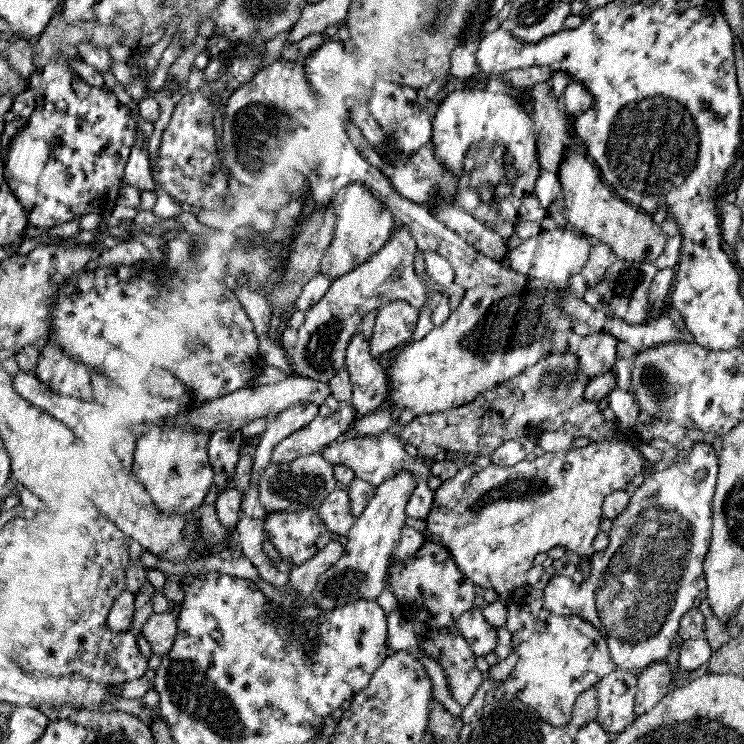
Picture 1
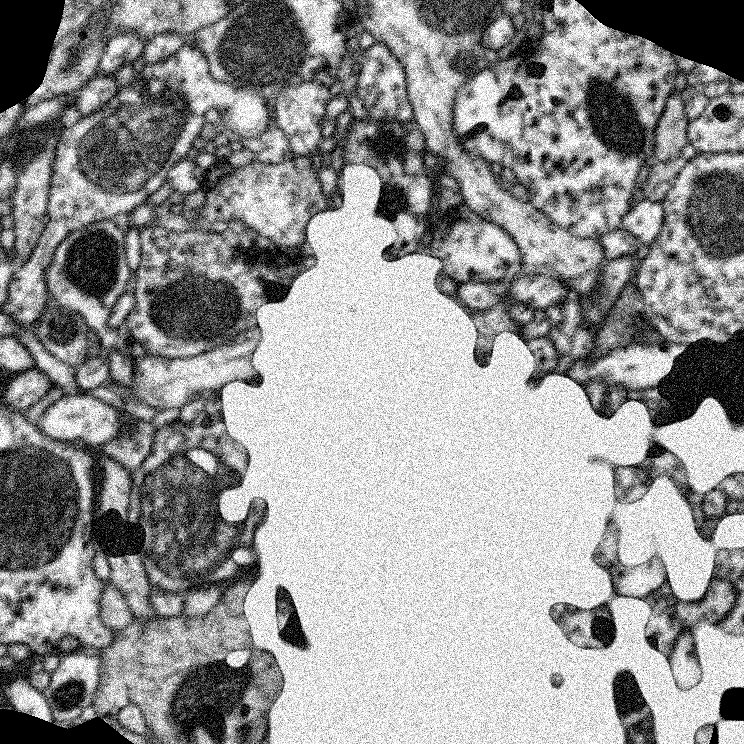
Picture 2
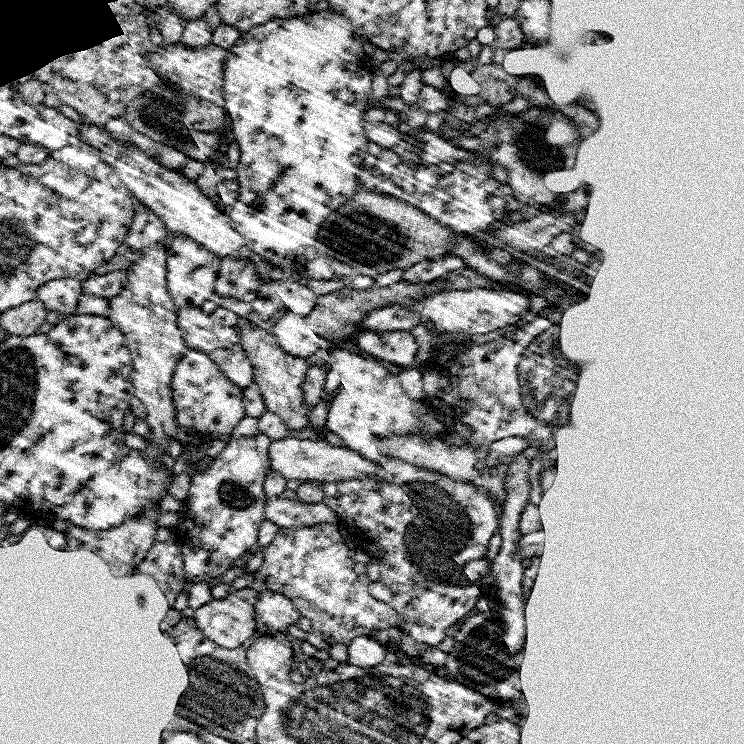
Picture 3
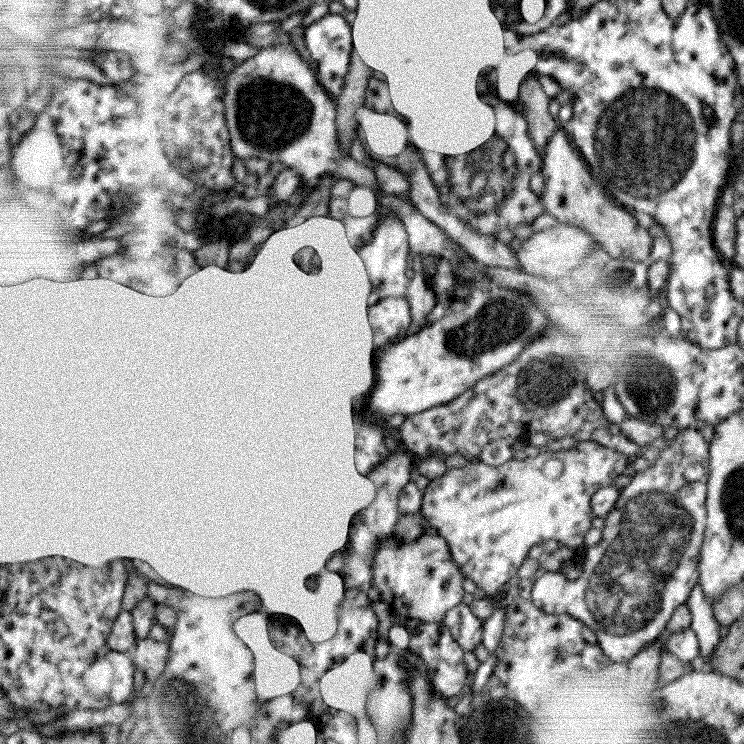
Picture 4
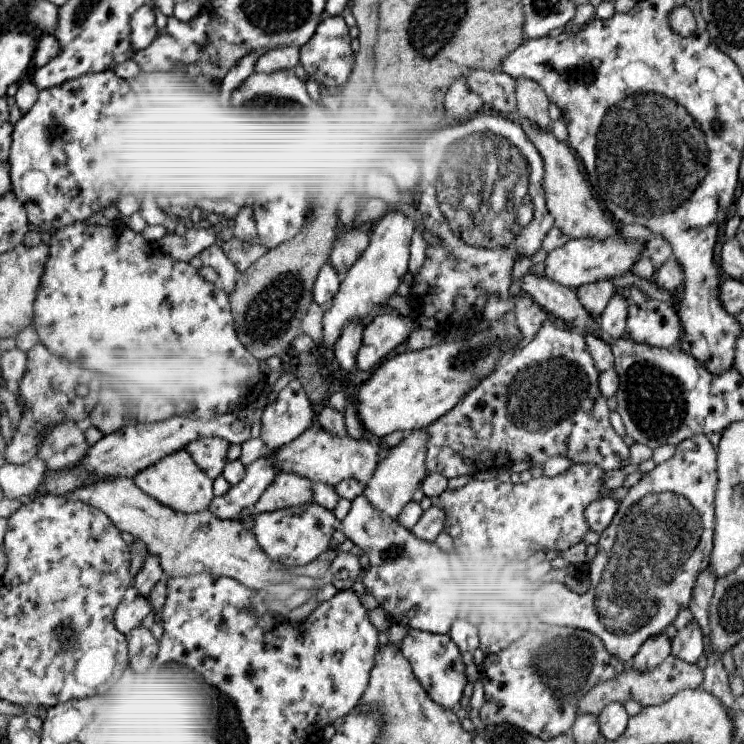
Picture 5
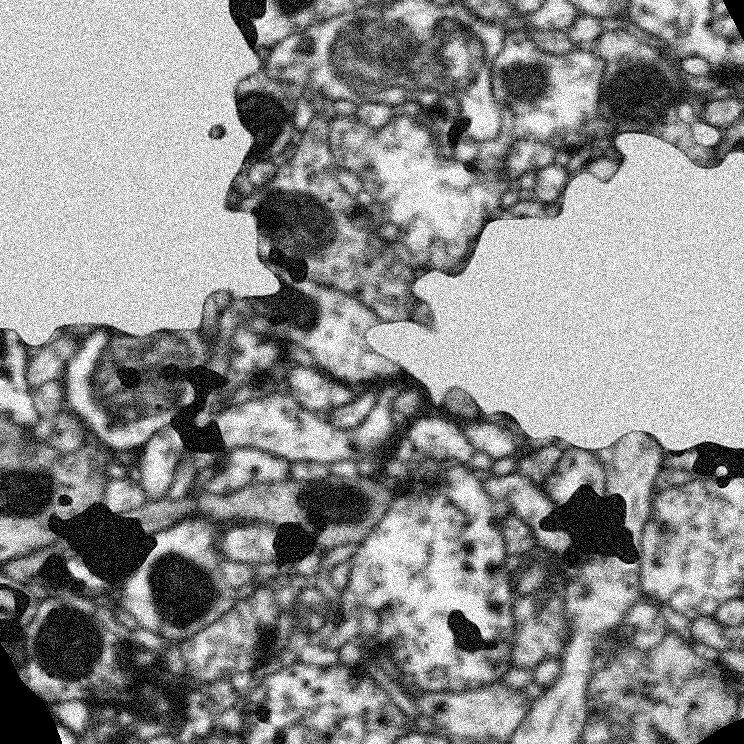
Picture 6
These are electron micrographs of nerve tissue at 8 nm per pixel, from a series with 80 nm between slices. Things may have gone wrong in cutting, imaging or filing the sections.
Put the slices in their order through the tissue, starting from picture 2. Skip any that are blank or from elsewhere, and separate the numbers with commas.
2, 3, 5, 6, 4, 1

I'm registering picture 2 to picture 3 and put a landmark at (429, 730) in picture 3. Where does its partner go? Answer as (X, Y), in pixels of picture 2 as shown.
(82, 166)

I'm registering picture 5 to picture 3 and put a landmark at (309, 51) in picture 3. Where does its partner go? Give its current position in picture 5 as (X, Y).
(78, 271)

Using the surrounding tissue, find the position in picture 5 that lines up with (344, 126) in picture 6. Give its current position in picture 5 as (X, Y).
(609, 481)

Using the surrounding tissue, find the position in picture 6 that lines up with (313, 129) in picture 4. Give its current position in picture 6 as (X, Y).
(178, 542)

